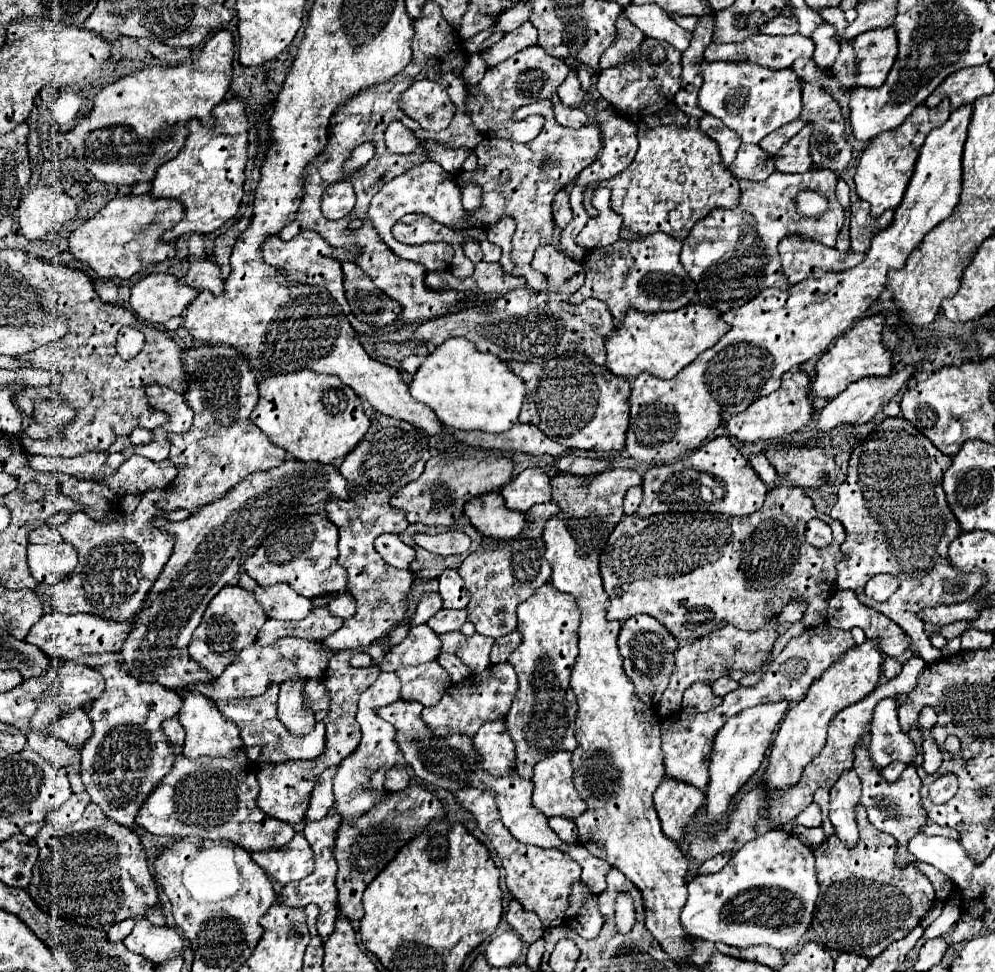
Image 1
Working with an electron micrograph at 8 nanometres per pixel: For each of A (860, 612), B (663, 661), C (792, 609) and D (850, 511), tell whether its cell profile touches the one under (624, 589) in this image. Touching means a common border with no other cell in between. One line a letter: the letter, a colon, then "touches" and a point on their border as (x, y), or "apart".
A: touches (827, 605)
B: touches (657, 620)
C: touches (793, 599)
D: touches (839, 547)

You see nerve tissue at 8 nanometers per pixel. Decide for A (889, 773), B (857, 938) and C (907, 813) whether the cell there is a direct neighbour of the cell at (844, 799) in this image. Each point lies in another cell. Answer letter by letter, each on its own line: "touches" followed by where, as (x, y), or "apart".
A: apart
B: touches (856, 825)
C: touches (859, 783)

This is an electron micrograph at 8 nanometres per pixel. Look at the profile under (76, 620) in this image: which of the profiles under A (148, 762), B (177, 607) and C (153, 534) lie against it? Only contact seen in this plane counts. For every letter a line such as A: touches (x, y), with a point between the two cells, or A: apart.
A: touches (108, 662)
B: touches (123, 640)
C: touches (93, 615)

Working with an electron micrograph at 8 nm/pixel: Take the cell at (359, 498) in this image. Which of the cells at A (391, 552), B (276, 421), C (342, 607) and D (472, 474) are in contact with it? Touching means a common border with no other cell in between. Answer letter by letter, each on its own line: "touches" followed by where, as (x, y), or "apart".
A: touches (382, 556)
B: touches (354, 448)
C: touches (355, 603)
D: touches (409, 481)

